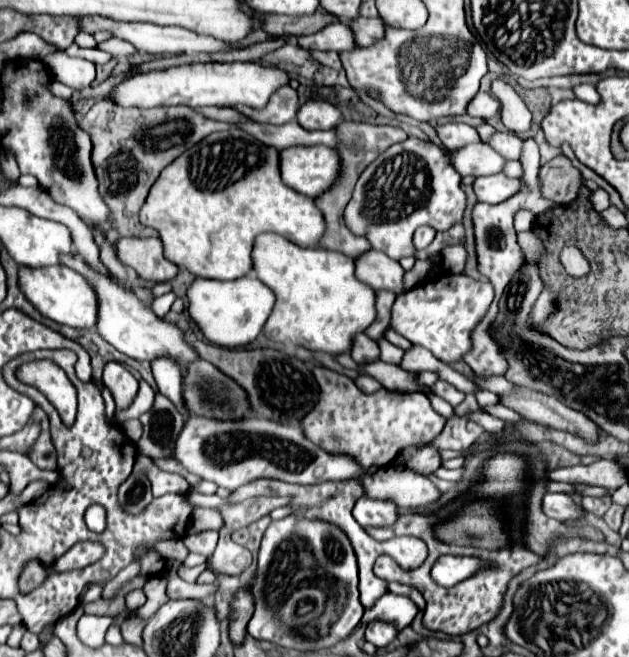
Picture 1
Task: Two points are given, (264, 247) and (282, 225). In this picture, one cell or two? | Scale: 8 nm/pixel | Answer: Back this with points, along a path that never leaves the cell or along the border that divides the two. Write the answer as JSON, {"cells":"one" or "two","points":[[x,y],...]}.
{"cells":"two","points":[[254,272],[252,252],[255,248],[255,239],[259,235],[274,233],[289,239],[289,241],[299,245],[299,247],[320,247]]}

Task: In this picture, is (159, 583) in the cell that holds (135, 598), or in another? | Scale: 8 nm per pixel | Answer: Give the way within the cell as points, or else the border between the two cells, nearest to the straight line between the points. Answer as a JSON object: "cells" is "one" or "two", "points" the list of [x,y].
{"cells":"two","points":[[132,612],[136,608],[139,608],[141,607],[141,605],[144,605],[146,603],[146,595],[143,591],[143,588]]}

